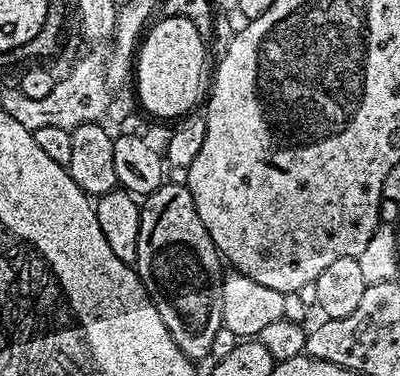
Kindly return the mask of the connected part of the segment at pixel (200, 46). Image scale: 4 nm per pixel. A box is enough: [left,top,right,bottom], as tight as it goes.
[137,17,208,119]

